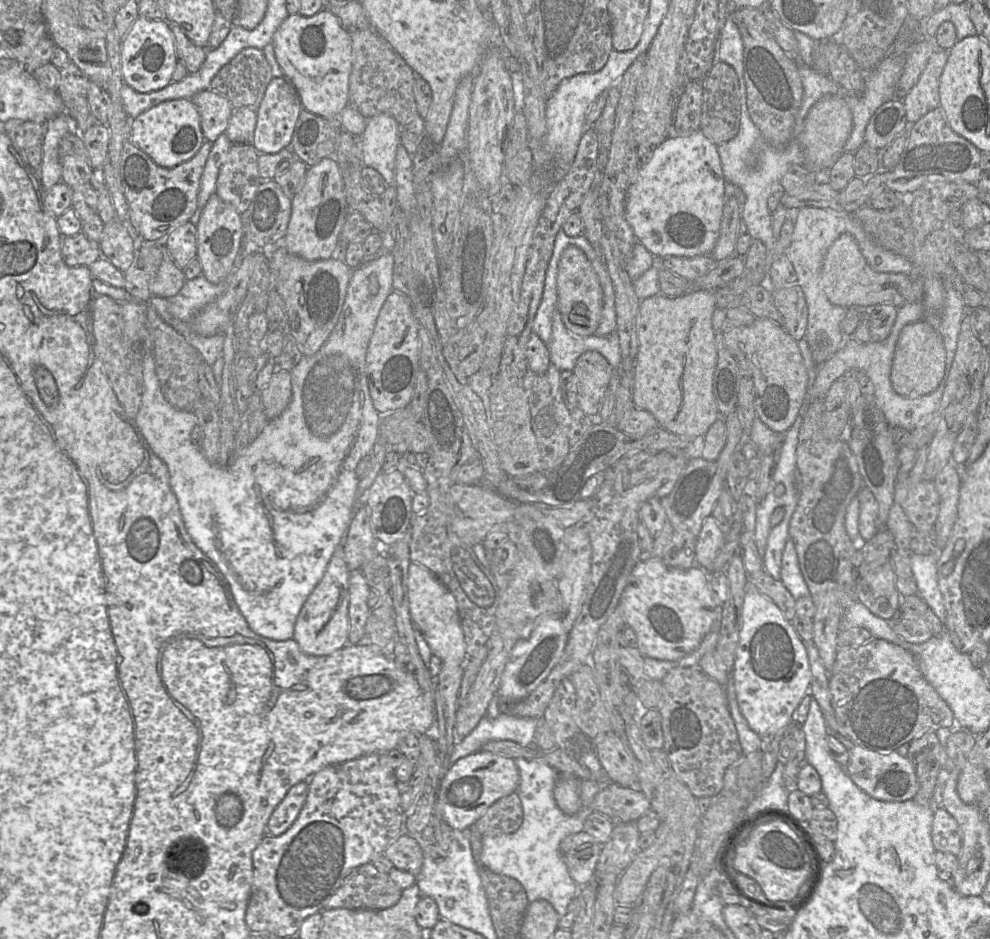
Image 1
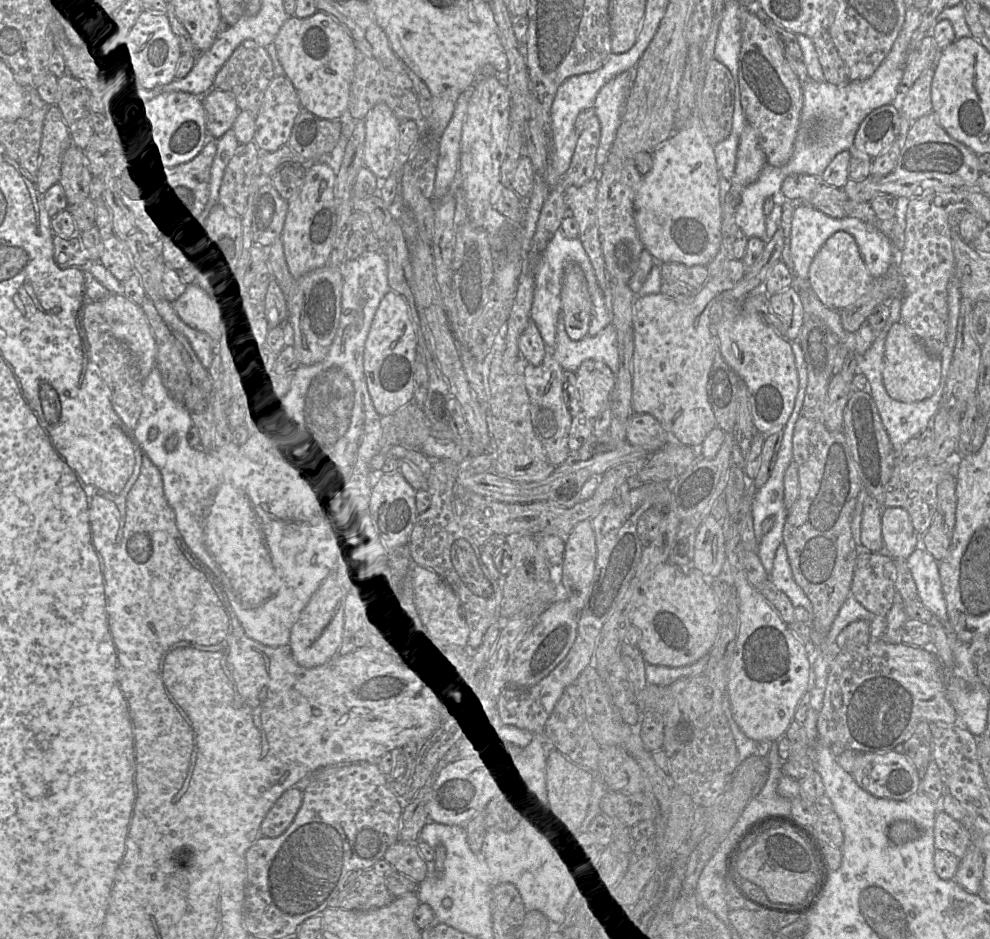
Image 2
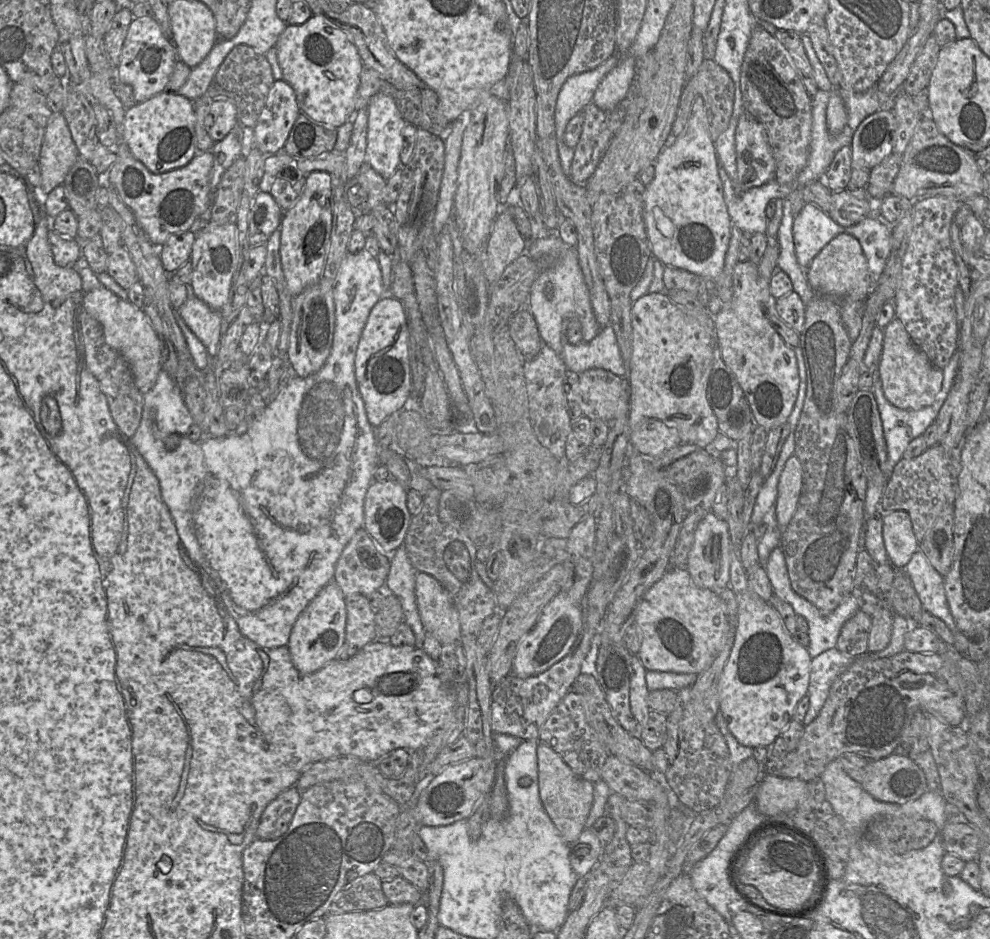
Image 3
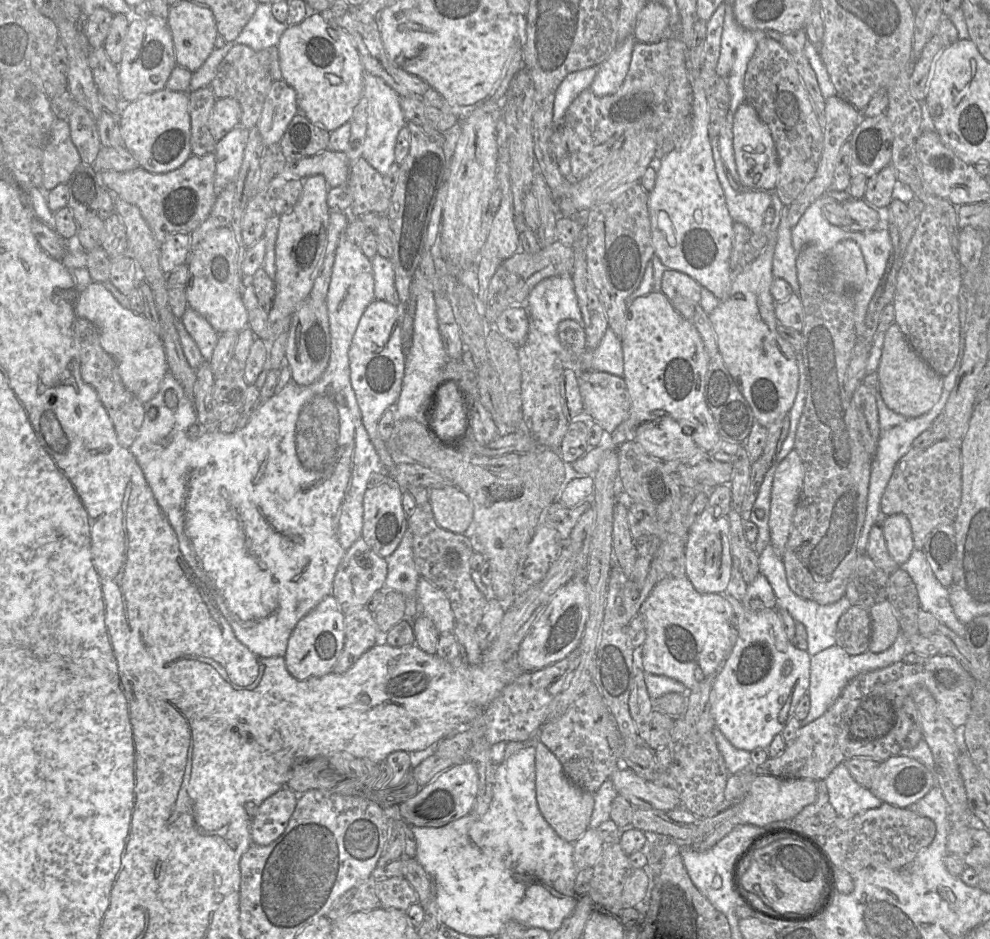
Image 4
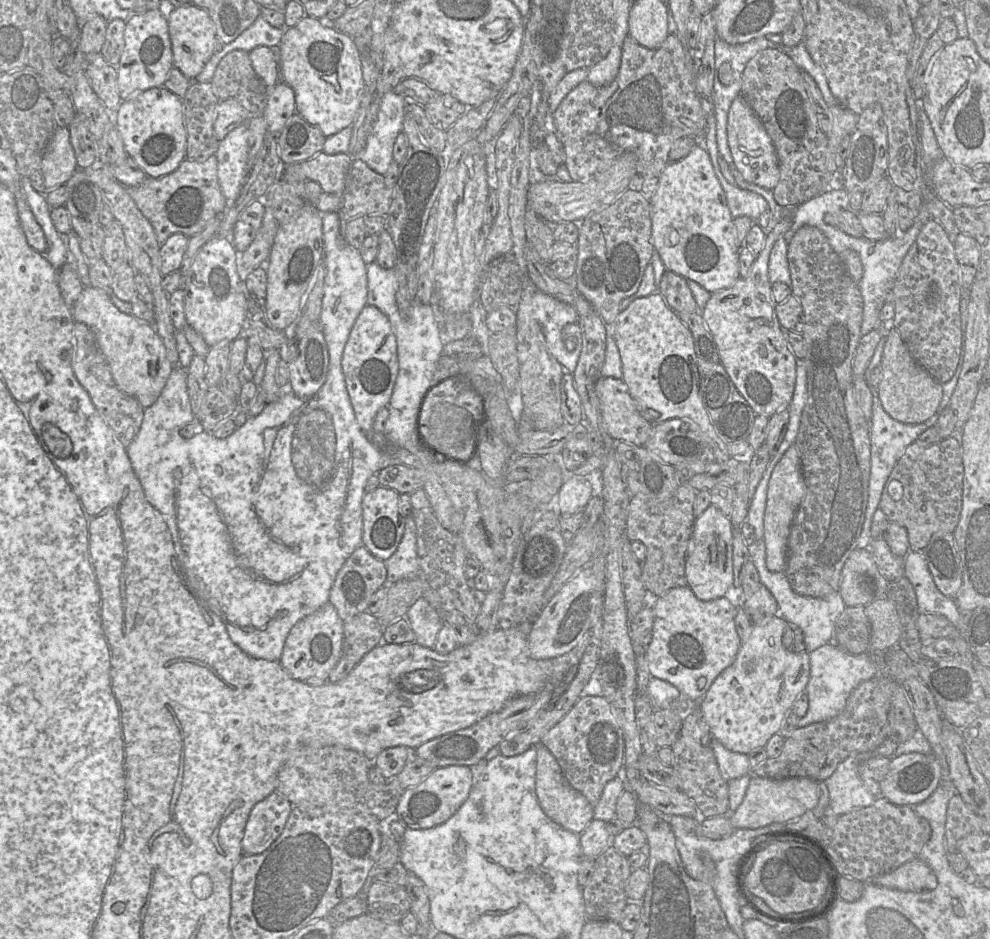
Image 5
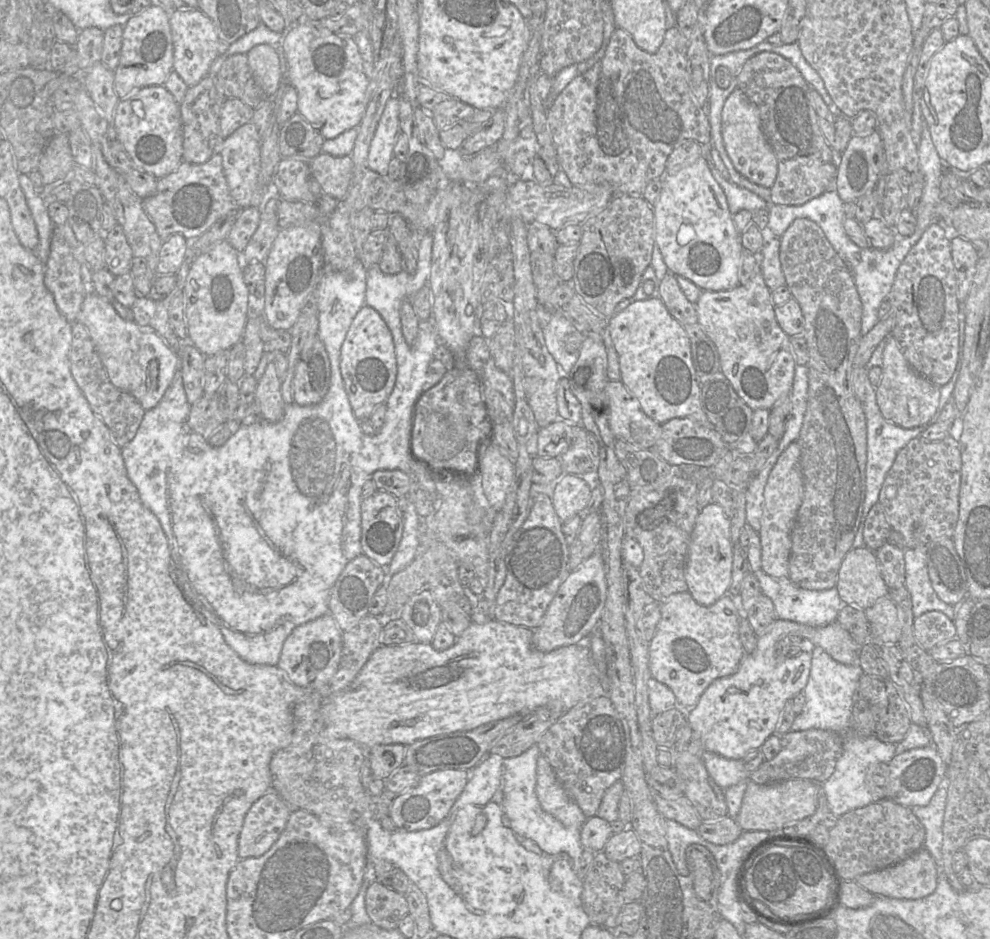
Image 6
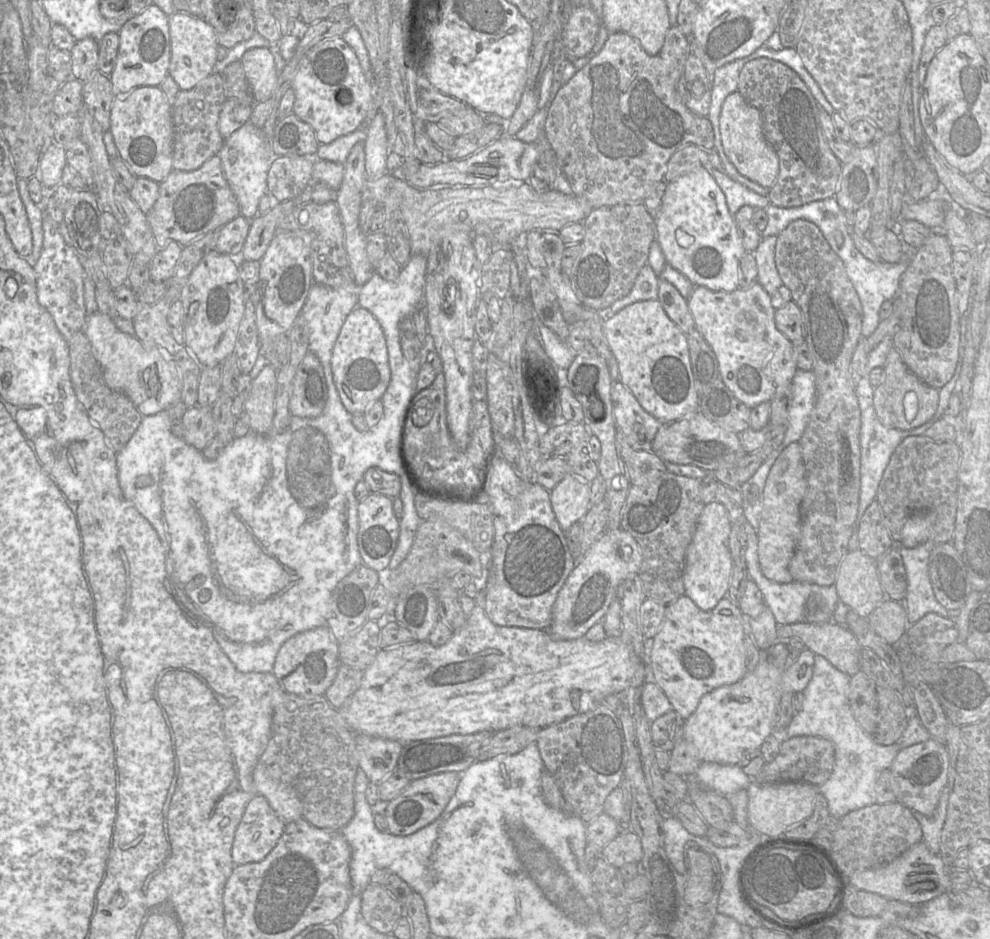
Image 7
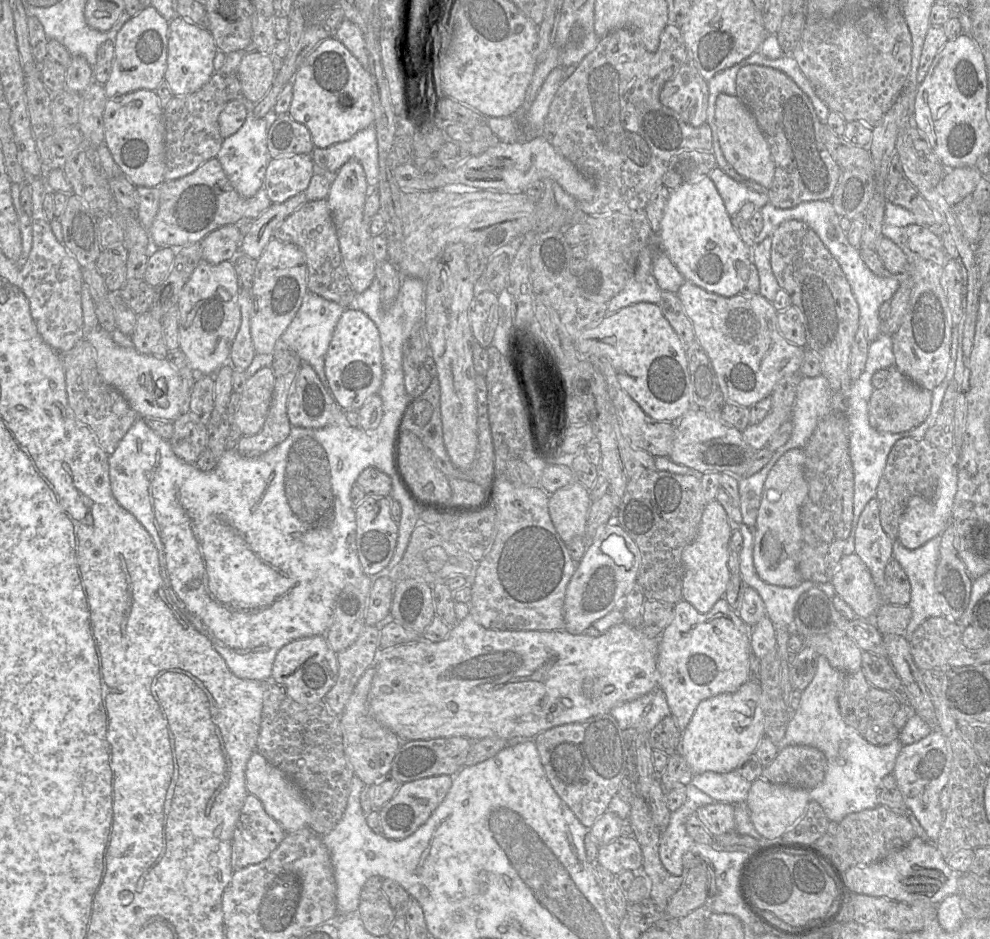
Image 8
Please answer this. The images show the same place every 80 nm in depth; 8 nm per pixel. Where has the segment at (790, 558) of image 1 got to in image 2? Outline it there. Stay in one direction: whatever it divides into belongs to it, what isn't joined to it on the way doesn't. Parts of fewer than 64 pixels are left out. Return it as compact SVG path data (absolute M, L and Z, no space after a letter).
M782 543L775 554L773 569L769 579L791 600L793 607L803 607L813 619L813 606L810 599L795 582L785 545Z

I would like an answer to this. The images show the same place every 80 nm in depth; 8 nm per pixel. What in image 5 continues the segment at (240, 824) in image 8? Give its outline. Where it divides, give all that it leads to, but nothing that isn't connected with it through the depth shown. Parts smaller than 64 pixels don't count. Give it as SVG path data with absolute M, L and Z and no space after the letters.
M276 790L250 810L243 830L243 854L261 854L281 835L292 804Z

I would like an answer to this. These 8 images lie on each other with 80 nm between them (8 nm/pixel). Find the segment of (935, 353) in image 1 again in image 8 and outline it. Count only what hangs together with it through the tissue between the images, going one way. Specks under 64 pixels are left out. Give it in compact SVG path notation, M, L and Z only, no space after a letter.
M895 366L889 368L884 385L874 388L868 403L870 425L879 432L901 433L909 431L926 420L930 413L932 392L918 386Z

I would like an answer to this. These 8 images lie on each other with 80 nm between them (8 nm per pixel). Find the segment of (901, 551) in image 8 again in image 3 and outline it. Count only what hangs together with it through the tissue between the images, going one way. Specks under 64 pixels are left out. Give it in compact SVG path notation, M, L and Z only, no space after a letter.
M920 548L914 552L903 569L908 573L912 581L922 608L941 619L946 626L949 626L949 628L952 628L966 638L965 633L957 628L950 612L943 576L933 568Z

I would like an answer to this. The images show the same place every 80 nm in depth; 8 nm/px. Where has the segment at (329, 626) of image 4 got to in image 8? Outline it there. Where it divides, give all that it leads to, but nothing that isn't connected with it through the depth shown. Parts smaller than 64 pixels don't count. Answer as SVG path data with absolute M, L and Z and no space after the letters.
M325 635L298 638L284 645L276 654L271 678L295 702L309 705L323 700L338 678L338 657Z

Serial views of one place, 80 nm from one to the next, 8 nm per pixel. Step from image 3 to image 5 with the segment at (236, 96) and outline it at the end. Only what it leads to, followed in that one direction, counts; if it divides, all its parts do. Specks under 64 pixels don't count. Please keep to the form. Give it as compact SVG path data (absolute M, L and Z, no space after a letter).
M233 50L219 62L211 80L215 95L220 99L234 98L246 109L248 120L263 115L270 89L255 72L249 52Z

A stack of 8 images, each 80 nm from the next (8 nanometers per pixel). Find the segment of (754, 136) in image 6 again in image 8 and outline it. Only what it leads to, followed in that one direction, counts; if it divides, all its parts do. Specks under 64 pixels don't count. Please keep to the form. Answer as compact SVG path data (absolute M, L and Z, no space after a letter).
M721 93L716 99L715 123L720 147L728 163L739 174L768 188L774 177L775 165L768 142L750 110L736 95Z

